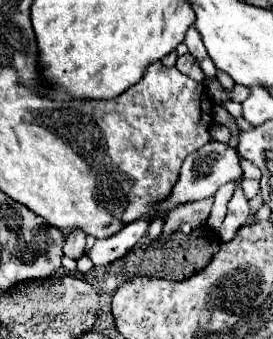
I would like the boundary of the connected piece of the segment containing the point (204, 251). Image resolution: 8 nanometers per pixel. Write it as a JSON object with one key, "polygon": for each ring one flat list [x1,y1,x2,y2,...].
{"polygon":[[198,227,190,235,184,235,182,231,176,231,176,233,170,235,170,239,164,239,164,237,150,239,148,235,144,235,132,247,132,251,126,257,122,257,122,259,118,259,114,263,108,263,108,279,112,279,112,285,116,289,122,283,126,283,128,279,136,277,136,275,182,281,182,279,192,277,192,273,198,273,200,269,204,269,212,261,218,247,220,247,218,233,214,229,210,229,210,227]]}

